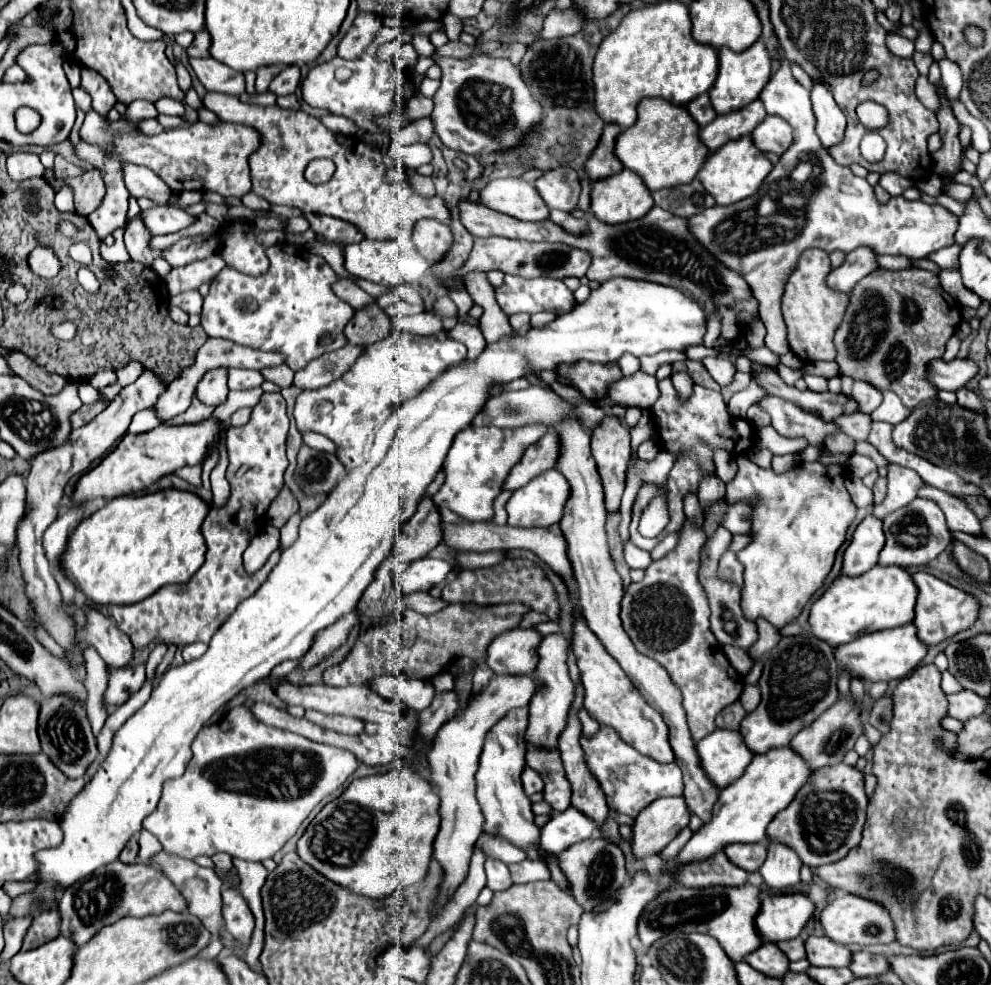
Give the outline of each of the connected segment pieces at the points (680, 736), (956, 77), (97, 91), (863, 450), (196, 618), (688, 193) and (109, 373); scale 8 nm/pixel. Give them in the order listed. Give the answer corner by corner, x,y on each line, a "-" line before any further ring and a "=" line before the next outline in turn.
565,418
565,422
559,422
557,428
553,426
557,438
559,438
559,458
555,462
555,470
561,472
569,486
569,502
565,502
565,514
561,518
561,530
567,538
567,548
569,548
569,558
573,564
573,574
579,586
579,604
583,610
583,618
587,620
587,626
597,634
597,638
603,642
607,652
621,664
629,680
635,684
635,688
643,694
643,698
653,706
663,720
669,726
669,742
675,752
675,764
681,766
683,770
683,782
685,782
685,802
691,812
695,812
703,822
709,822
711,818
711,808
717,800
717,788
707,780
705,772
699,766
699,758
695,752
693,738
689,734
689,726
685,720
685,710
681,706
681,692
677,686
671,684
667,672
657,666
653,658
647,658
645,654
637,652
633,642
629,640
627,632
621,626
619,618
619,604
623,598
623,584
621,576
617,574
613,560
609,556
607,548
607,534
605,534
605,520
607,512
603,506
603,494
601,494
601,478
597,472
597,466
593,462
591,450
589,450
589,440
591,436
585,434
581,424
575,418
=
943,58
943,60
937,60
939,68
941,68
941,80
943,80
943,86
945,86
945,94
951,98
951,100
959,100
959,92
963,88
963,80
961,80
961,68
949,60
949,58
=
81,68
81,86
91,94
95,110
99,110
103,116
117,102
117,98
113,98
113,92
109,92
109,82
105,82
105,78
99,76
95,70
=
856,441
855,453
869,456
869,458
871,458
878,467
881,467
881,464
885,468
888,467
889,462
877,451
875,447
865,441
=
263,394
253,408
251,420
245,426
229,428
227,450
229,468
227,480
231,484
231,494
223,506
211,504
207,518
201,524
201,532
207,544
205,564
193,574
187,584
171,584
159,588
155,594
139,604
115,605
111,616
117,628
123,630
135,648
145,648
153,640
163,640
167,644
209,644
211,636
223,626
223,622
235,612
235,608
249,598
269,576
269,572
279,562
281,550
277,548
267,564
253,576
243,572
243,552
249,542
261,532
267,522
267,510
273,498
279,494
283,484
283,474
289,466
285,454
285,440
289,432
289,418
285,412
285,398
277,394
=
693,180
691,184
683,186
657,190
653,192
653,200
655,206
661,206
663,210
669,210
671,214
677,214
681,218
689,218
705,208
715,206
713,196
701,186
699,180
=
113,370
99,371
95,376
93,376
88,383
91,384
95,389
102,389
107,385
115,383
117,376

